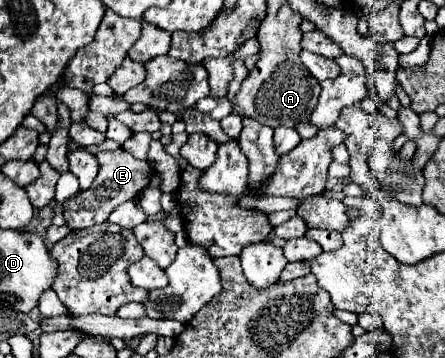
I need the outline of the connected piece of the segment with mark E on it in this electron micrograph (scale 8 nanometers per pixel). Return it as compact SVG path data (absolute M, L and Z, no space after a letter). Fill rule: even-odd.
M117 148L113 152L99 152L97 160L99 160L99 174L91 184L91 188L85 192L79 192L77 196L73 196L69 202L63 204L63 216L71 230L103 224L109 212L113 212L113 208L135 198L147 186L147 180L151 180L153 176L153 168L147 160L139 160L123 148Z

